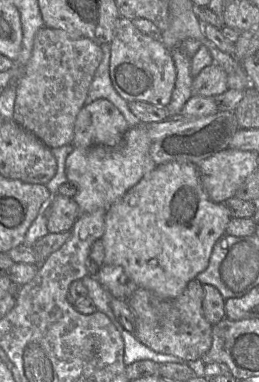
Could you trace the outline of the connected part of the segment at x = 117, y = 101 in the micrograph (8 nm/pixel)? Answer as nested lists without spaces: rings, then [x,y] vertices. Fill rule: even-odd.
[[[110,44],[101,45],[102,60],[97,67],[90,84],[85,104],[98,99],[109,100],[124,116],[129,128],[139,125],[140,120],[131,112],[128,101],[123,99],[115,90],[110,78]]]

